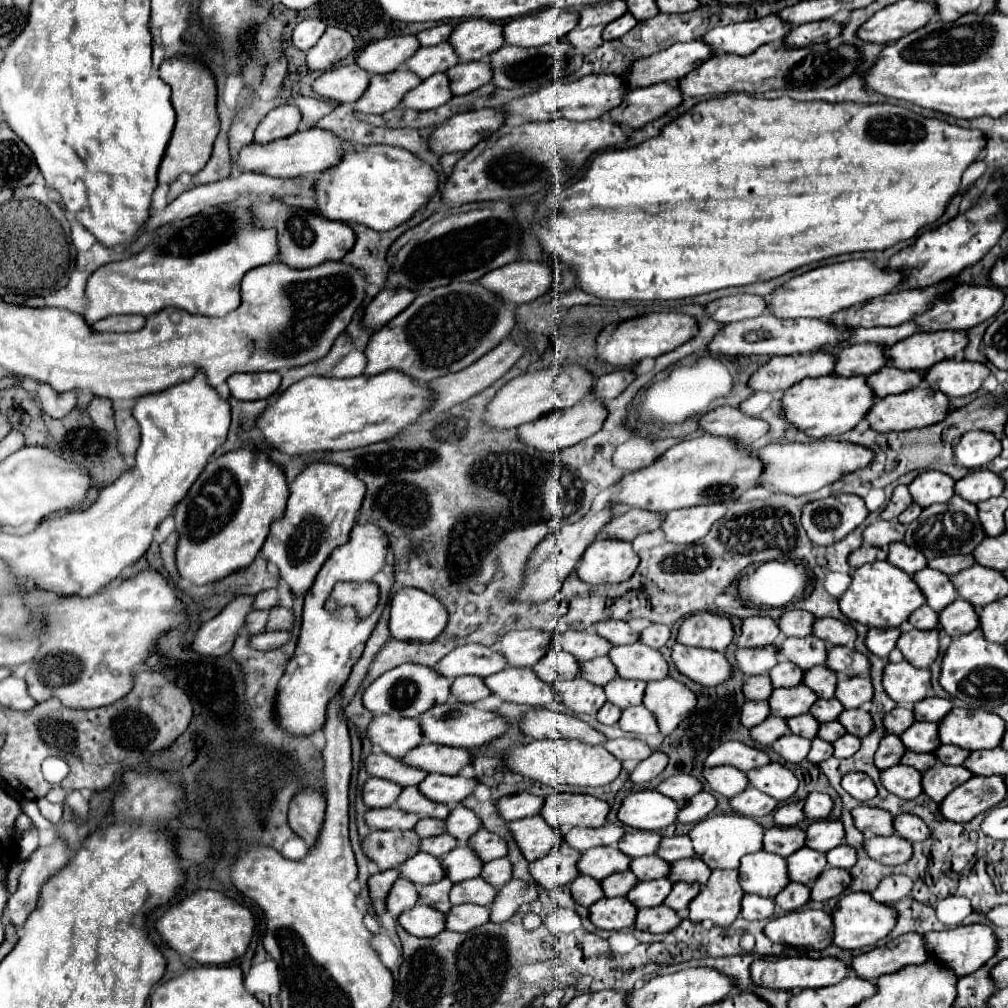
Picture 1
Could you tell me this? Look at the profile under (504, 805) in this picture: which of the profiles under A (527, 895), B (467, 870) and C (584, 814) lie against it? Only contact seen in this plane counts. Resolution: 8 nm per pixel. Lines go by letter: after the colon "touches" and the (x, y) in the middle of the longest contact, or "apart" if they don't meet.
A: apart
B: apart
C: touches (542, 806)

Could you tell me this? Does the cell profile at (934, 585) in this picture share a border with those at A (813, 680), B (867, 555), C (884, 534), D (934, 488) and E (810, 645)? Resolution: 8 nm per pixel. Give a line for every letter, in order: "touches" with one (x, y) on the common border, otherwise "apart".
A: apart
B: apart
C: apart
D: apart
E: apart

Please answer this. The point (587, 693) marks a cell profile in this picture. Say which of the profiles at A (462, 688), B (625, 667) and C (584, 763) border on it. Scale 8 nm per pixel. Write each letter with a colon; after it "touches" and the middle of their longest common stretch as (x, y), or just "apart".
A: apart
B: apart
C: apart

